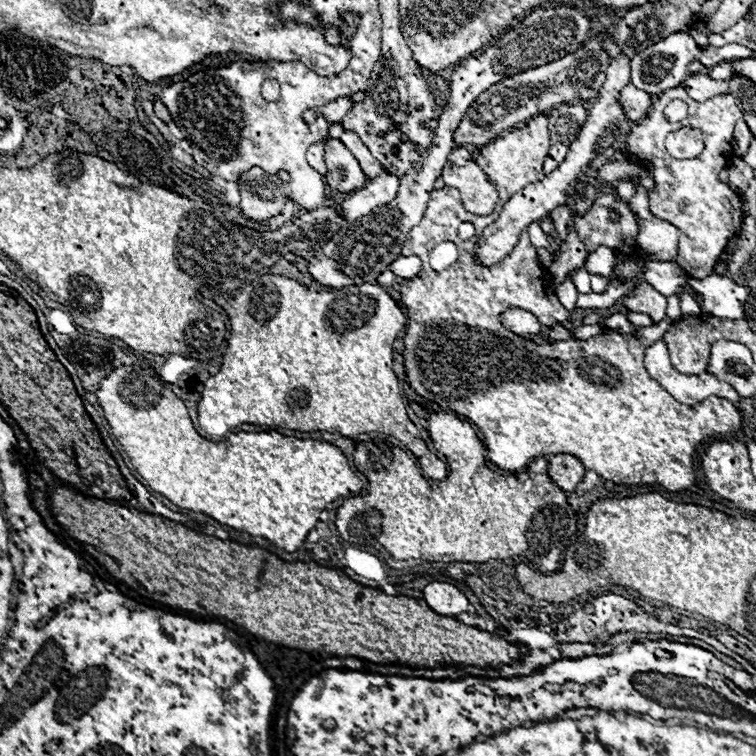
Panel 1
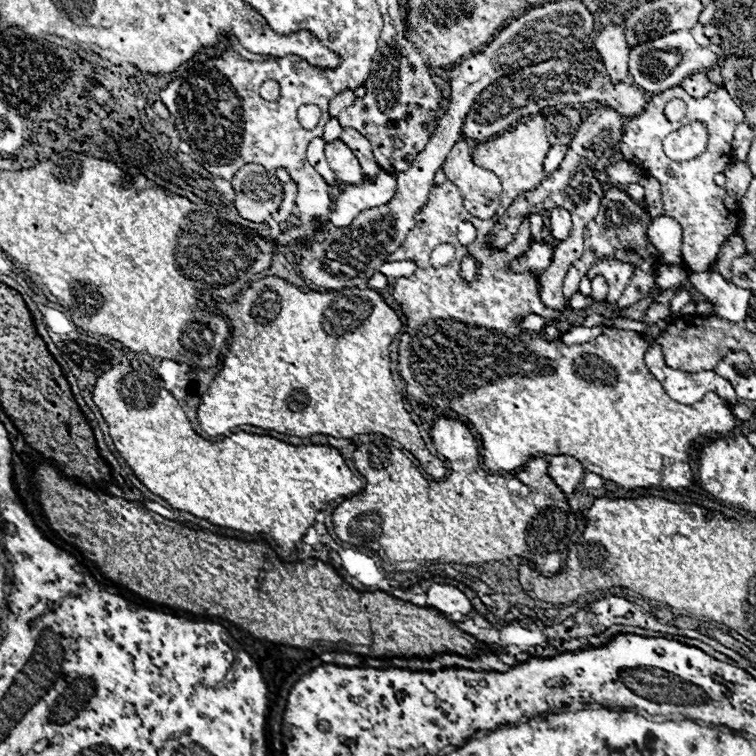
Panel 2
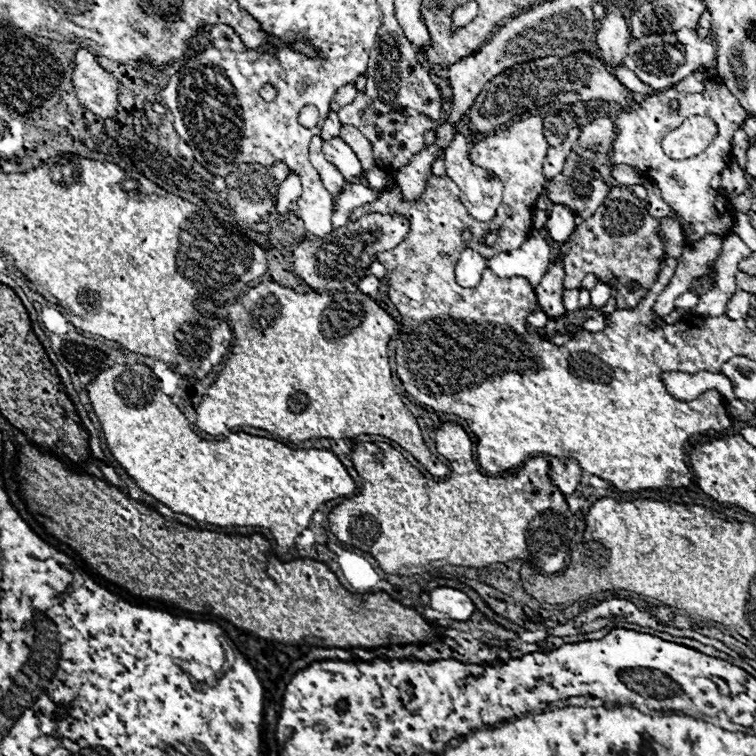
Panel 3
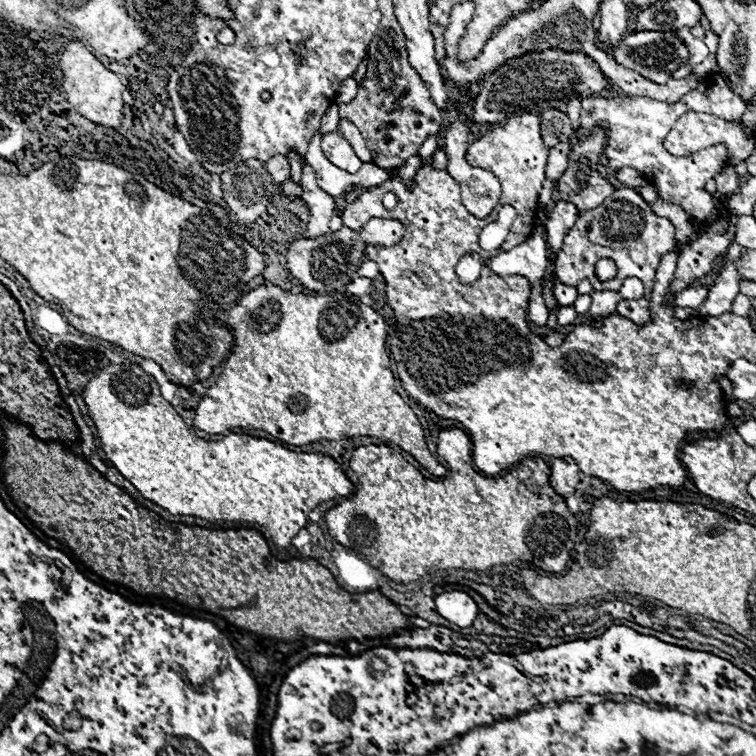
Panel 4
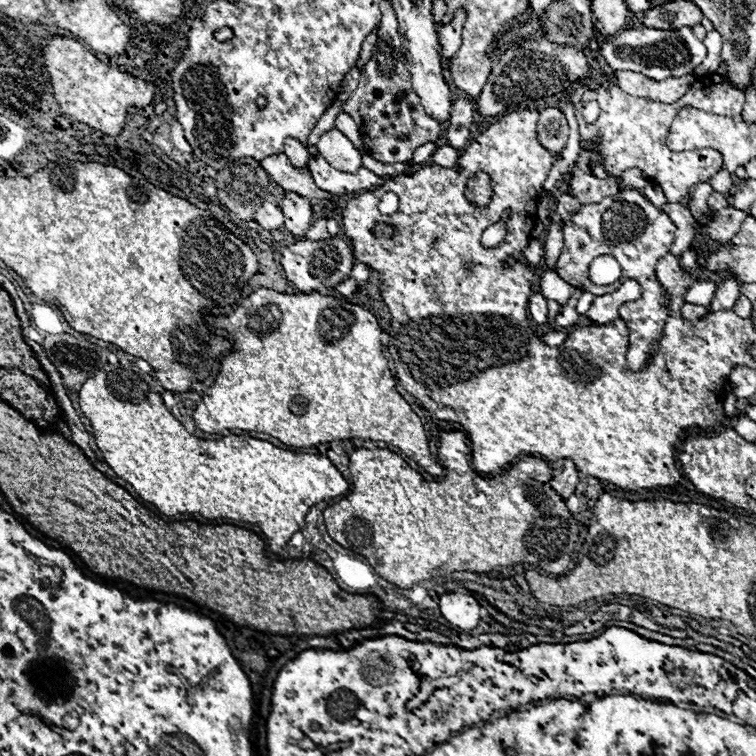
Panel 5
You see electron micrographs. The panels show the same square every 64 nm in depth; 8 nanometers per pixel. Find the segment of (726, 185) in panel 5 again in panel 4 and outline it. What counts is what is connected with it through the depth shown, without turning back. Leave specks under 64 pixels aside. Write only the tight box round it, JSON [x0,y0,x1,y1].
[714,166,740,196]

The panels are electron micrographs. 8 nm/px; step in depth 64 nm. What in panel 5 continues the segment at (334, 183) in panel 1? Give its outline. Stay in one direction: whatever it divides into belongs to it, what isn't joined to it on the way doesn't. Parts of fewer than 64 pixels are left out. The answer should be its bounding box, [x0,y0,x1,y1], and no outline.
[318,130,362,172]

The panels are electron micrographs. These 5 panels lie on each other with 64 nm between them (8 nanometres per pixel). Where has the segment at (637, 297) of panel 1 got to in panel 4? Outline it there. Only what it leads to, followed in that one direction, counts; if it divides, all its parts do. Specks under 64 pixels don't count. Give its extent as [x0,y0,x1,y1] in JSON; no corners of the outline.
[554,190,674,324]

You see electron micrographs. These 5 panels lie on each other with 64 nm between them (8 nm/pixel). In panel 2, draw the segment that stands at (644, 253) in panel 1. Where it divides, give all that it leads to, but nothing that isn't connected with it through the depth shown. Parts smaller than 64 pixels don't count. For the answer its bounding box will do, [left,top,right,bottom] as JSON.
[646,216,682,264]

